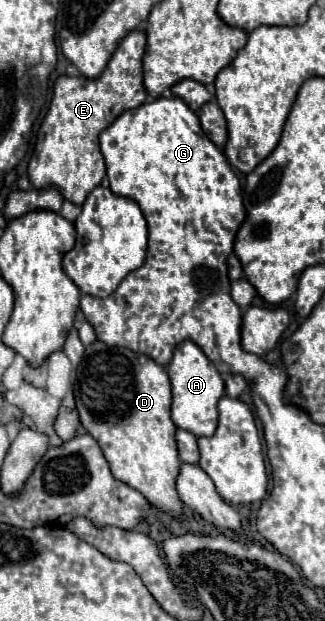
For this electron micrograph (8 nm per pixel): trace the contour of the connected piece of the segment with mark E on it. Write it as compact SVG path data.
M133 29L119 43L105 71L95 79L61 75L53 87L49 111L39 127L37 143L29 161L29 179L33 187L57 187L61 195L77 205L83 205L103 175L105 161L99 149L99 133L111 125L123 111L135 109L147 101L143 85L143 55L147 35L143 29Z

